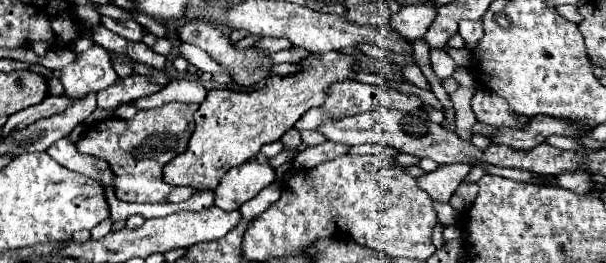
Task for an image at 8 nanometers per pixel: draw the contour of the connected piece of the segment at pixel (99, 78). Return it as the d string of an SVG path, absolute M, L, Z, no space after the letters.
M93 46L87 52L77 54L75 62L65 66L59 76L65 96L81 98L89 92L99 92L119 80L107 52L101 46Z

